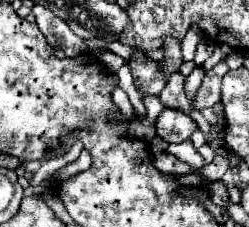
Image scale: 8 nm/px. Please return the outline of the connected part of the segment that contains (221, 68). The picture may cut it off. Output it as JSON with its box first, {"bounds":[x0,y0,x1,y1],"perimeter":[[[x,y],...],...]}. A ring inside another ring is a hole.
{"bounds":[194,62,228,110],"perimeter":[[[218,62],[212,70],[208,70],[204,74],[204,80],[202,80],[202,86],[198,90],[198,96],[194,100],[194,106],[198,110],[206,108],[206,106],[214,106],[216,102],[220,102],[220,82],[222,82],[222,76],[228,72],[228,66],[224,62]]]}

